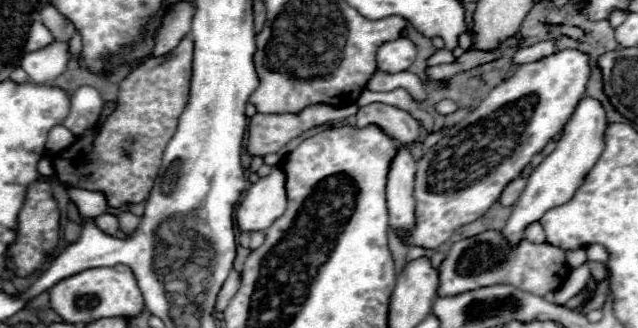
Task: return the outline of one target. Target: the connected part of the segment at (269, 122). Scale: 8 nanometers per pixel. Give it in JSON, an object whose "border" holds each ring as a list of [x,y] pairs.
{"border":[[[312,104],[312,106],[306,106],[304,110],[300,110],[296,114],[256,114],[248,126],[248,136],[250,136],[248,138],[248,152],[252,156],[266,156],[270,152],[278,152],[286,142],[304,134],[306,130],[322,126],[326,122],[346,120],[348,116],[356,114],[356,110],[358,110],[358,104],[350,104],[350,106],[342,106],[342,108],[336,108],[330,104]]]}

